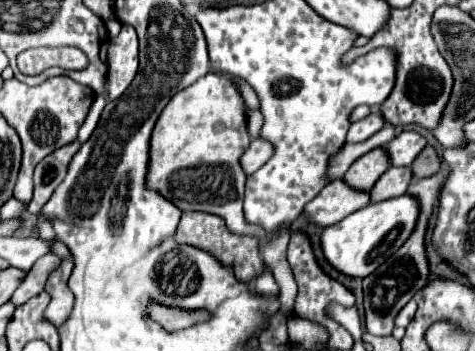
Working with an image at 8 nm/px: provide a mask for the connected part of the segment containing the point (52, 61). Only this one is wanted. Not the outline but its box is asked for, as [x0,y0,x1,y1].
[17,47,88,75]

